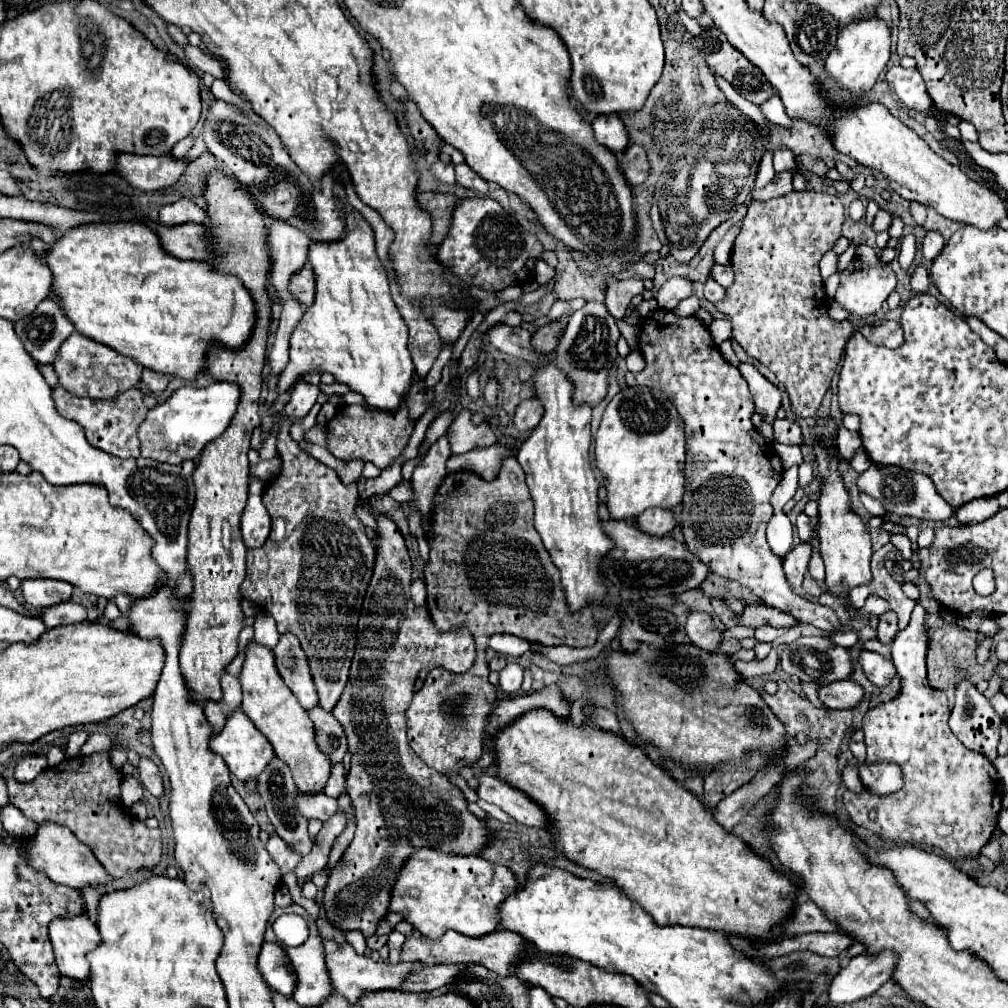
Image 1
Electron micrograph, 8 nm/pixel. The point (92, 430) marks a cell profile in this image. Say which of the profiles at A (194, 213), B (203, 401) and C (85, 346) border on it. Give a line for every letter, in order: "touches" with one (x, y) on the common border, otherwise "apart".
A: apart
B: touches (136, 434)
C: touches (94, 398)

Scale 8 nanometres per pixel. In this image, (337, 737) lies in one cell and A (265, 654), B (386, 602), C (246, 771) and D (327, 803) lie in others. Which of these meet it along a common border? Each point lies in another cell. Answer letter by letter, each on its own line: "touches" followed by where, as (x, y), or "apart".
A: touches (314, 738)
B: touches (342, 728)
C: apart
D: apart

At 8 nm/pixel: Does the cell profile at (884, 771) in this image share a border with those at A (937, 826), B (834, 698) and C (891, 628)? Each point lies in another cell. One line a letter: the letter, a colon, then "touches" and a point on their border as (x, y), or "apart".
A: touches (881, 763)
B: apart
C: apart

